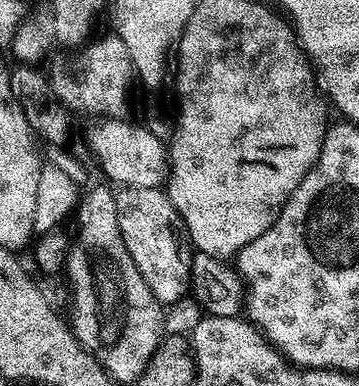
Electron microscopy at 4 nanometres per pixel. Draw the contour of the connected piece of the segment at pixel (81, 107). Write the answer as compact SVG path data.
M110 34L104 40L96 39L71 64L71 72L59 72L50 77L54 99L66 105L68 112L78 114L87 111L103 120L122 120L127 116L127 87L133 84L133 69L129 49L118 34Z

